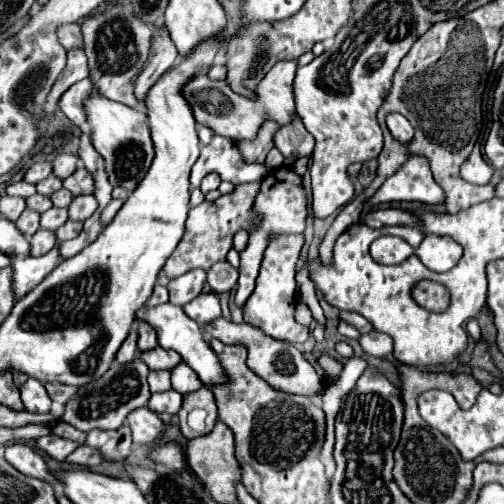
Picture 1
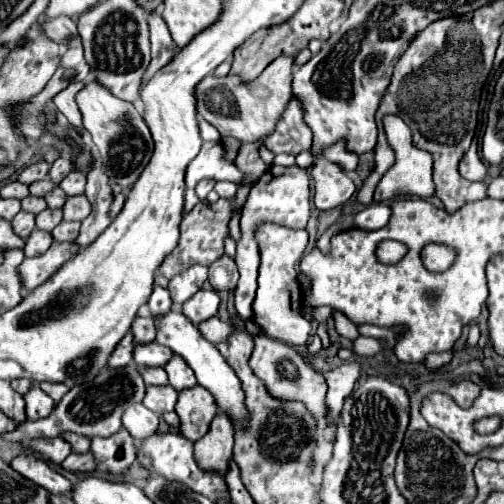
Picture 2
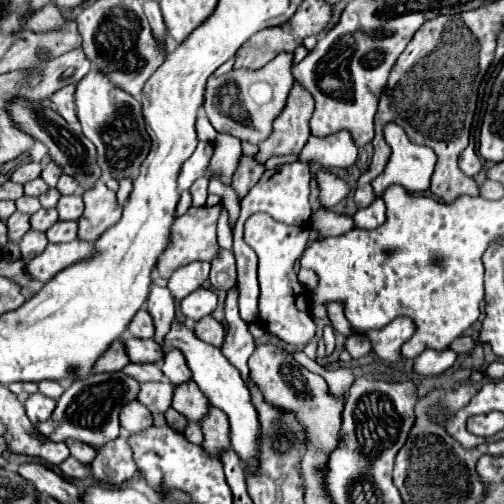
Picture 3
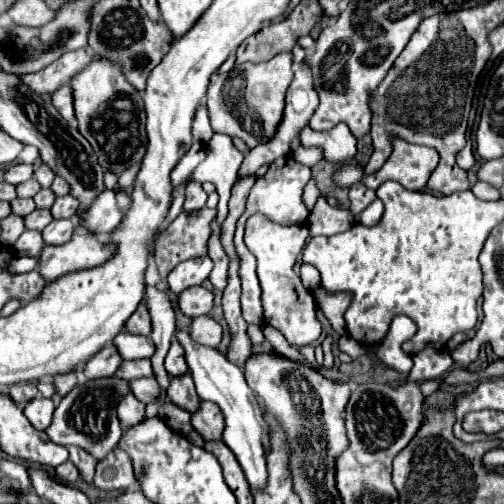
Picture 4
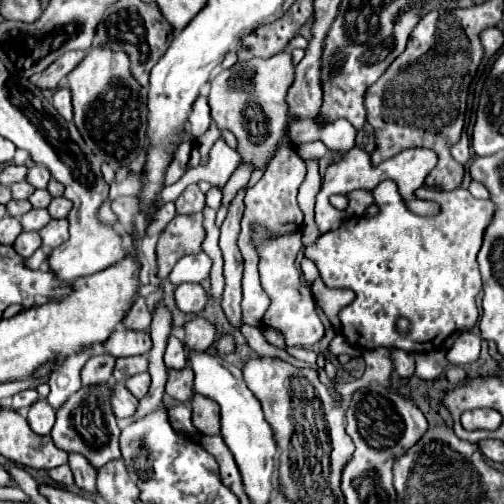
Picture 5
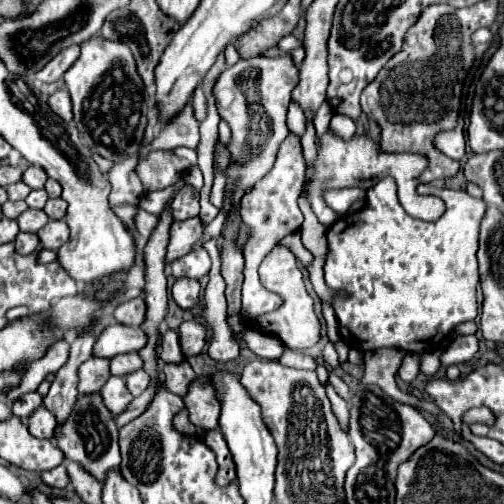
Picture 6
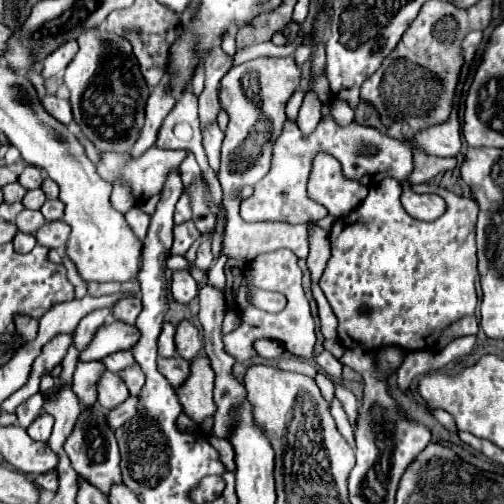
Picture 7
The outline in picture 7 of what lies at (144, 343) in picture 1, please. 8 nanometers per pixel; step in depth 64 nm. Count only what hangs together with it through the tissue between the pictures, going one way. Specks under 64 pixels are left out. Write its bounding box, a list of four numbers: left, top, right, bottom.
[114,296,142,324]

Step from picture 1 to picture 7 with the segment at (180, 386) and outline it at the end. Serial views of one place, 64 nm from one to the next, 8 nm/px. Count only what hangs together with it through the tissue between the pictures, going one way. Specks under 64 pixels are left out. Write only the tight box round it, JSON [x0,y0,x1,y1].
[158,322,176,358]

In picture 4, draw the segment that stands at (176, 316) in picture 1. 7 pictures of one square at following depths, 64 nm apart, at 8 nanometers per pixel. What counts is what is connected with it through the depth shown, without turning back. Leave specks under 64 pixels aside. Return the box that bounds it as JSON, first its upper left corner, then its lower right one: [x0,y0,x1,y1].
[174,330,270,490]

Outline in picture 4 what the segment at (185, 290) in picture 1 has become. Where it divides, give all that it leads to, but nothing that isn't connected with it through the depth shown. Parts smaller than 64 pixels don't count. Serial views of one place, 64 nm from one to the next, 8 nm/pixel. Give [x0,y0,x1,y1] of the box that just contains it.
[168,256,212,294]

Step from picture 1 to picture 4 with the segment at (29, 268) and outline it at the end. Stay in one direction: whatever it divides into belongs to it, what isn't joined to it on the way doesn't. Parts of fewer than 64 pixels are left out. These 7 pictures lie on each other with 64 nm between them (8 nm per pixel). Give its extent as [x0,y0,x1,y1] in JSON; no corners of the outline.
[38,228,114,282]

